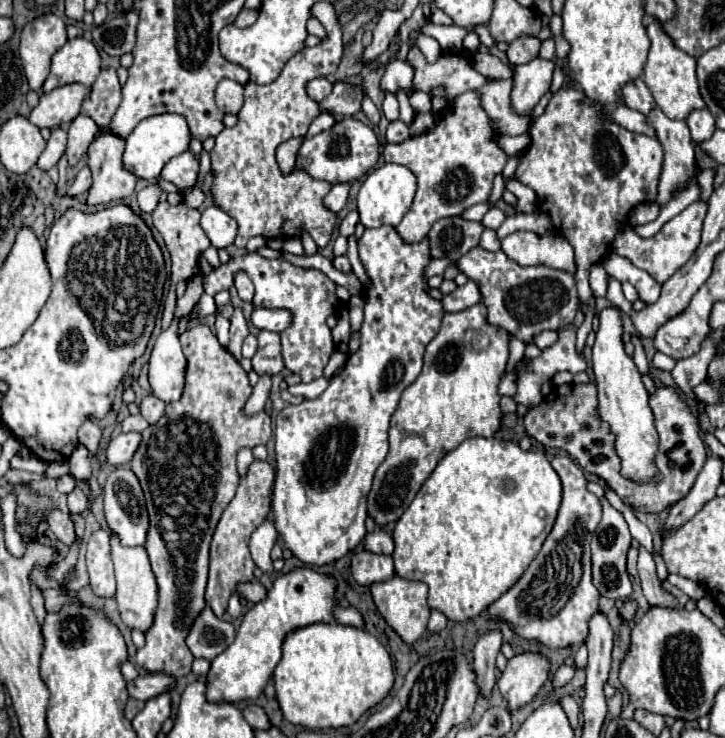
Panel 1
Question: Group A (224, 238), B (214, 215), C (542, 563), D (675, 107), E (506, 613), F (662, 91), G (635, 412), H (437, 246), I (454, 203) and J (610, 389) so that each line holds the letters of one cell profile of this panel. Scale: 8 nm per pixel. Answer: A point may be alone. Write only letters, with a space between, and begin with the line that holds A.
A B
C E
D F
G J
H
I

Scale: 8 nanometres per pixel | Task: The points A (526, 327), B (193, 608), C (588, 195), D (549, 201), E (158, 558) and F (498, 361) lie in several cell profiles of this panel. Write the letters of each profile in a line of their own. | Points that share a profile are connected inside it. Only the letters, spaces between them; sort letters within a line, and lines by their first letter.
A
B E
C D
F

